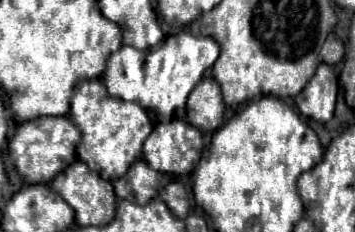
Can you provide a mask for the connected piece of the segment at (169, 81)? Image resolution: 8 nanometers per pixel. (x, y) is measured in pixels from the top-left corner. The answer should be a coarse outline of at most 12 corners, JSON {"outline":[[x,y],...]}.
{"outline":[[169,35],[153,53],[123,45],[111,97],[173,117],[213,67],[215,39]]}

